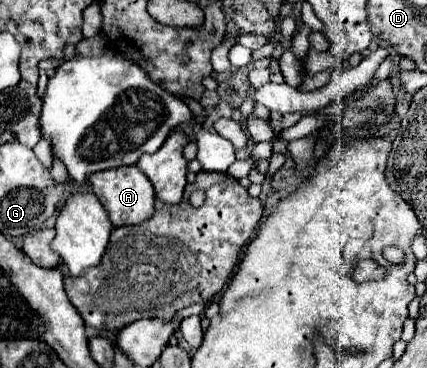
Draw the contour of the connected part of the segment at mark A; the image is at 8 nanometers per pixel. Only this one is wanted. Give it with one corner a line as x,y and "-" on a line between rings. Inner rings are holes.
136,164
124,166
124,168
110,168
110,170
100,170
90,176
90,184
94,188
96,198
102,202
106,208
112,226
128,226
128,224
140,224
148,220
154,212
154,188
150,180
140,172

